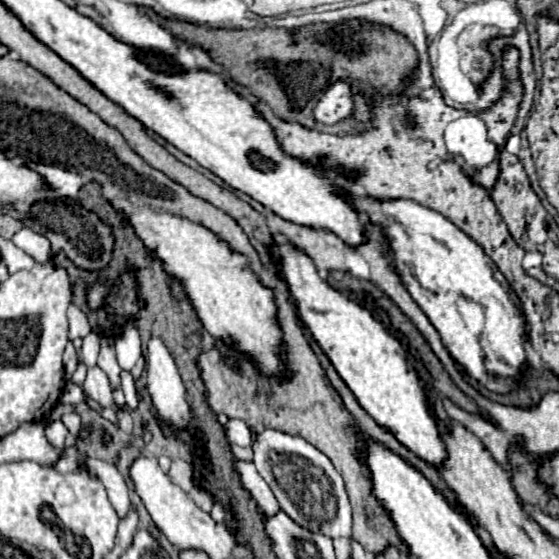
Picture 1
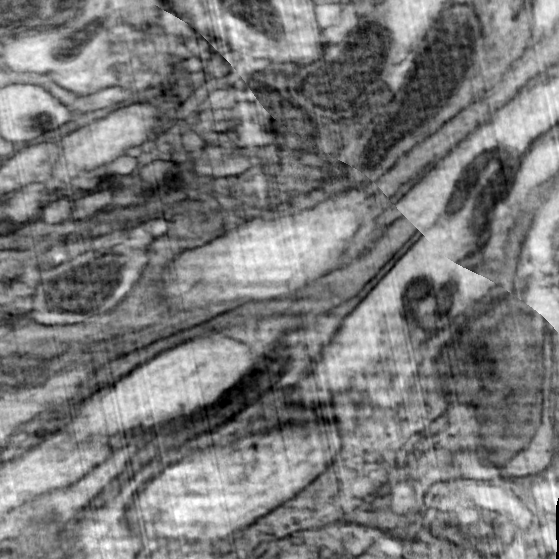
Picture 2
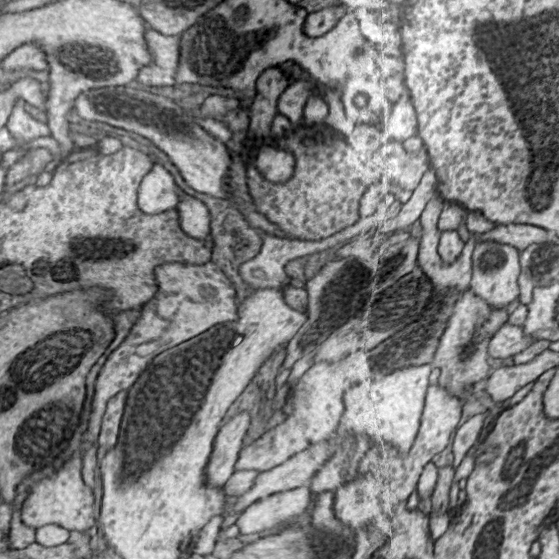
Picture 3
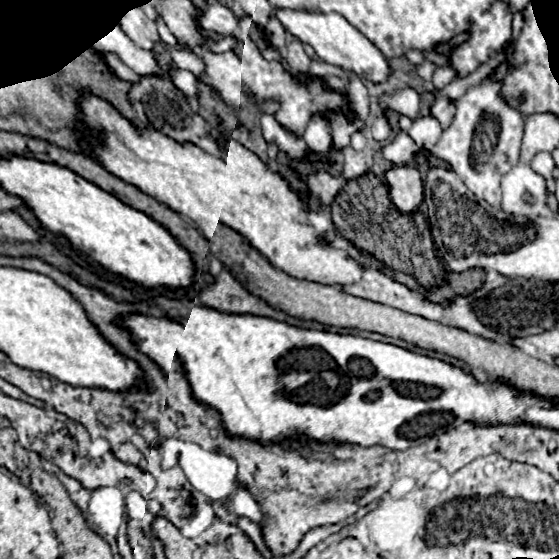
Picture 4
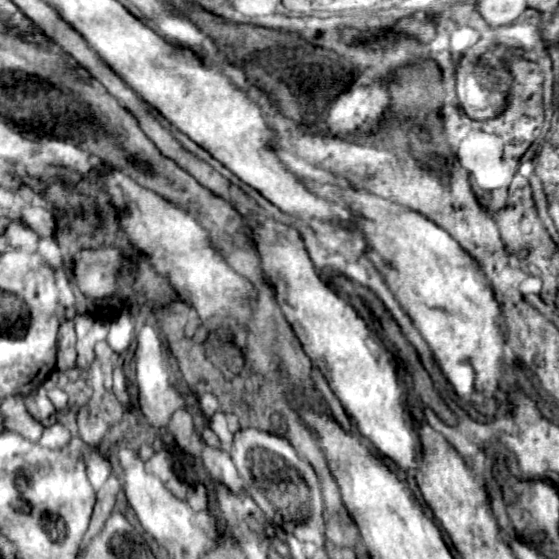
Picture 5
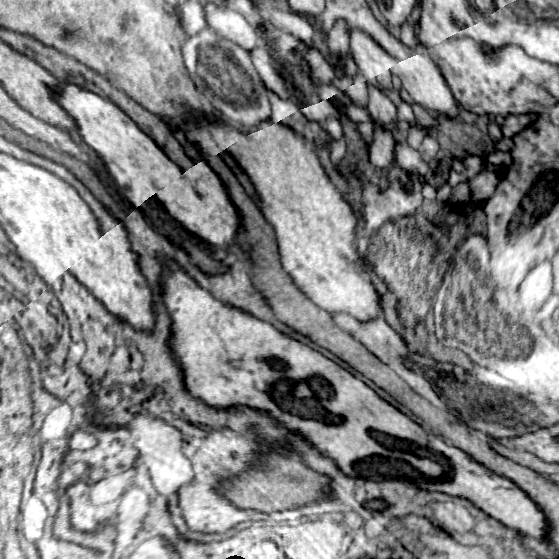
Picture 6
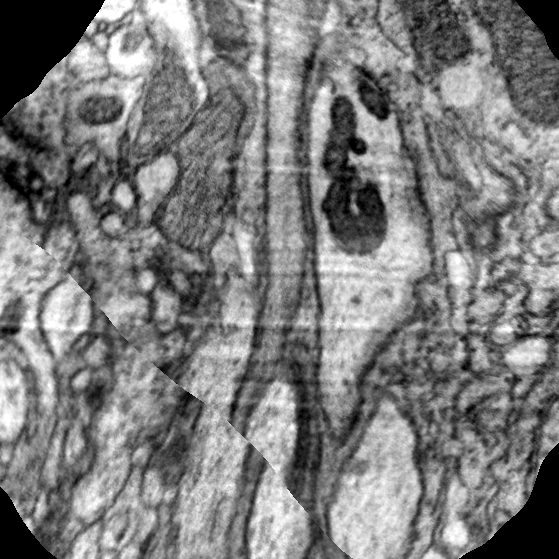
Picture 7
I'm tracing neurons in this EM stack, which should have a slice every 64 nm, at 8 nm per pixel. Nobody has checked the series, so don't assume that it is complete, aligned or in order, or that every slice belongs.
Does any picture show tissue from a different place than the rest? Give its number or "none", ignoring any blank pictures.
3

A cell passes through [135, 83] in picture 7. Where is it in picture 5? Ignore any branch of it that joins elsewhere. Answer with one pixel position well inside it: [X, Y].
[17, 290]

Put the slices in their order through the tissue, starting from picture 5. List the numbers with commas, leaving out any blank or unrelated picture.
5, 1, 2, 6, 4, 7

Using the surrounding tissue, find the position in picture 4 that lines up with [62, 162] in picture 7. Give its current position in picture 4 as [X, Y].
[451, 92]

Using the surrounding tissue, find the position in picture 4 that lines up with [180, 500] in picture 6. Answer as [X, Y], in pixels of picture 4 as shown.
[253, 535]

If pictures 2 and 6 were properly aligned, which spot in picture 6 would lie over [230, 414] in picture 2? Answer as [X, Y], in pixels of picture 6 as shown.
[165, 234]

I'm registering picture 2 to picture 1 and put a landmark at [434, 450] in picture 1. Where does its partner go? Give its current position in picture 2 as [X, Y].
[102, 417]

